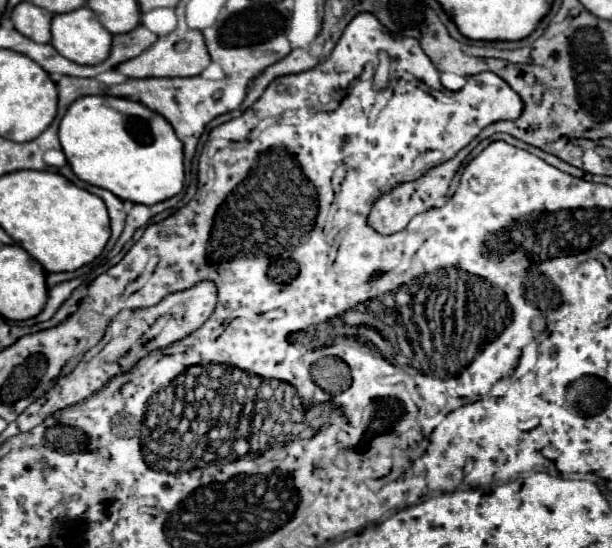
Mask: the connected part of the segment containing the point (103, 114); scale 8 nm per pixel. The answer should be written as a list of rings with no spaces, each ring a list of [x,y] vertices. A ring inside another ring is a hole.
[[[82,96],[60,122],[60,144],[74,174],[134,204],[158,204],[182,192],[184,154],[172,124],[140,102],[116,96]]]

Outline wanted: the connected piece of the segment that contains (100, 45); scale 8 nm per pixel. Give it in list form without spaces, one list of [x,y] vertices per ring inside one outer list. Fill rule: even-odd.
[[[82,6],[78,10],[66,12],[66,14],[56,14],[52,20],[52,44],[56,50],[76,62],[76,64],[100,64],[108,58],[108,52],[112,48],[112,34],[96,20],[96,14]]]

